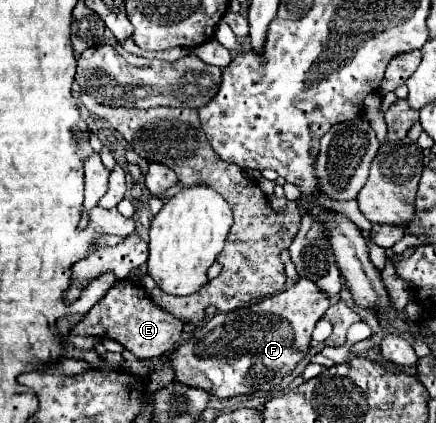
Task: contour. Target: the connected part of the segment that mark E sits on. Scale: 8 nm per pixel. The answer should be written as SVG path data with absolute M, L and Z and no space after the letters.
M122 279L118 281L108 293L88 311L88 315L70 331L70 335L84 335L84 337L104 337L118 341L124 349L134 353L138 359L158 357L166 351L174 349L184 333L184 323L176 321L168 311L158 307L144 287Z

